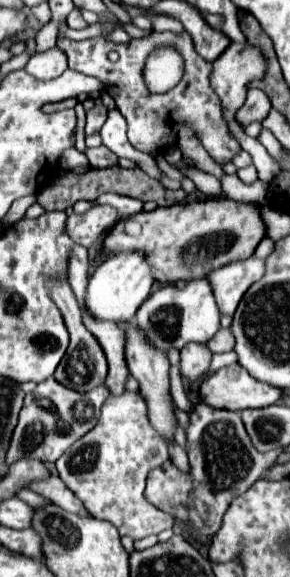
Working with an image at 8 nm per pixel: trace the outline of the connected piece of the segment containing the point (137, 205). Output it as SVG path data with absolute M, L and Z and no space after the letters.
M104 193L100 199L96 199L96 203L108 203L108 205L112 205L122 219L140 213L142 211L142 205L144 205L138 199L124 197L124 195L116 195L116 193Z

